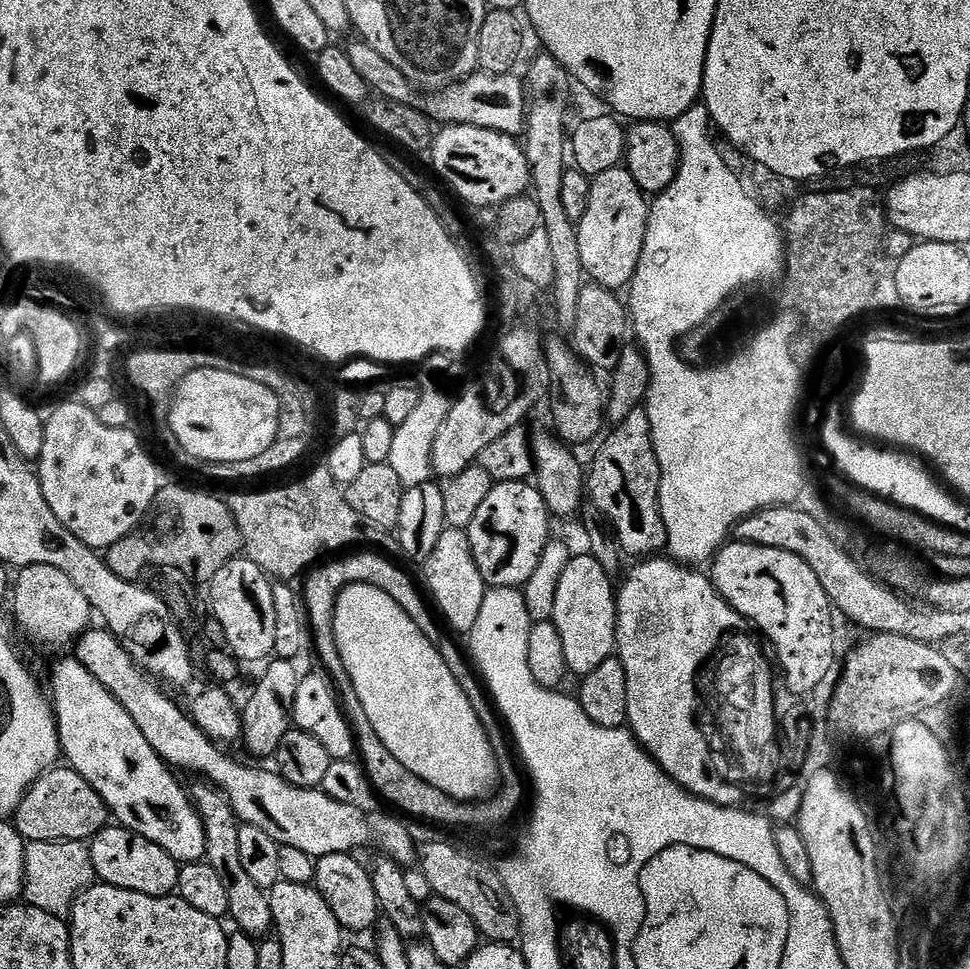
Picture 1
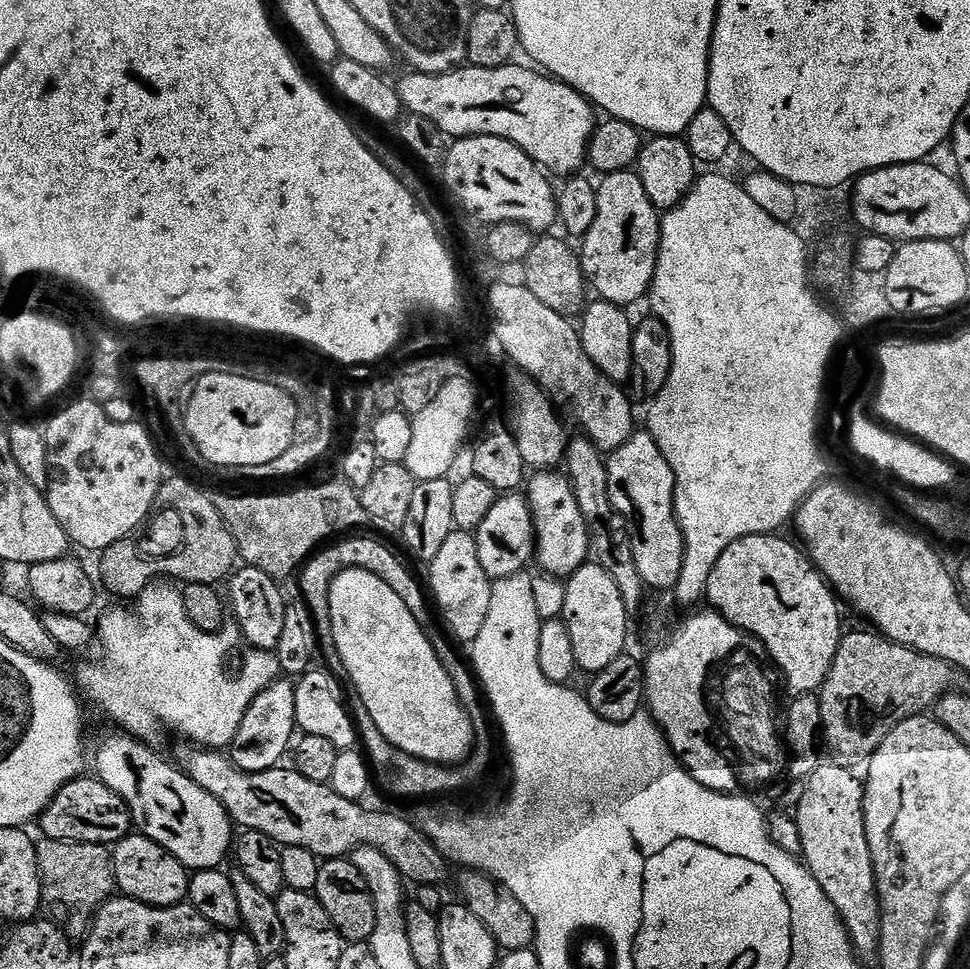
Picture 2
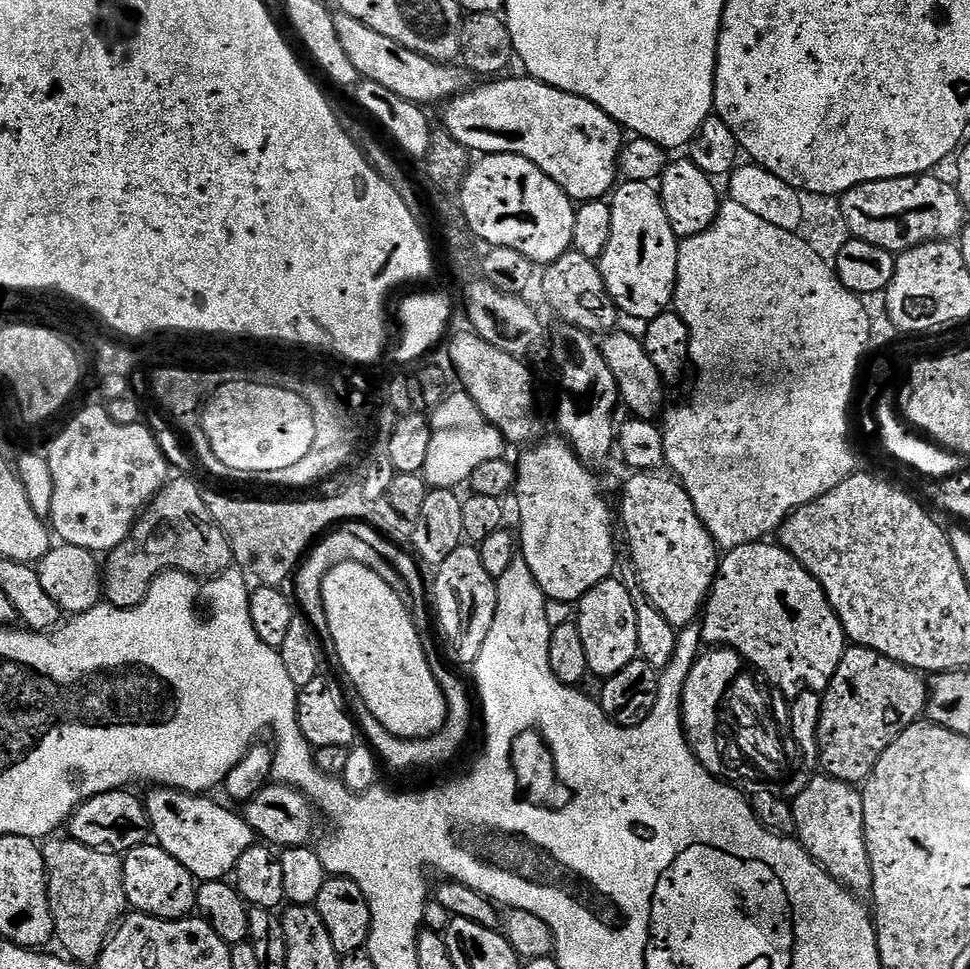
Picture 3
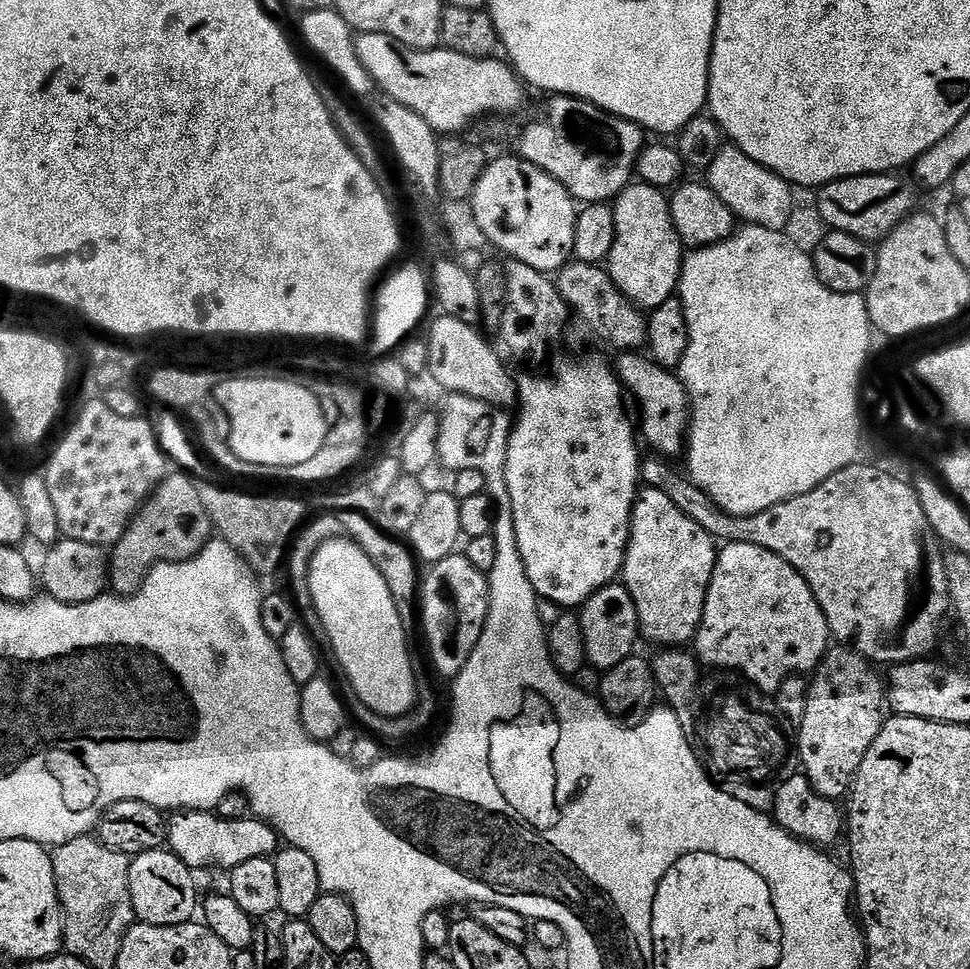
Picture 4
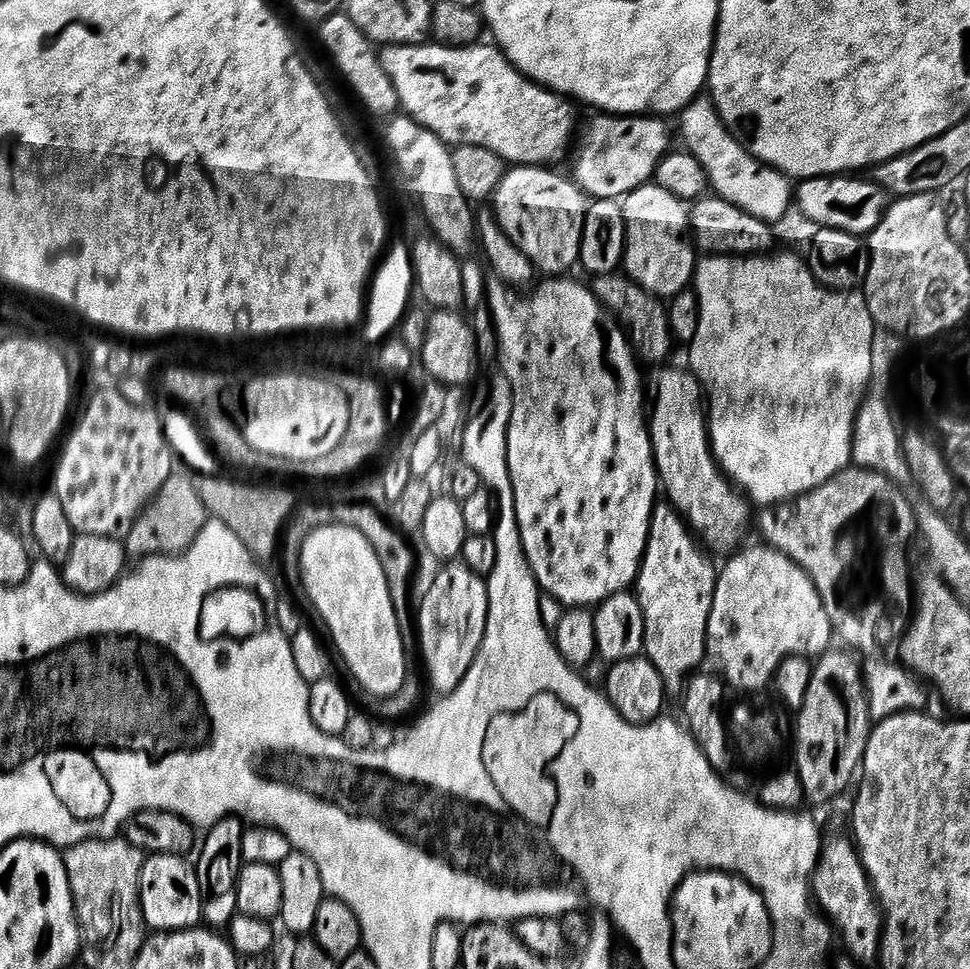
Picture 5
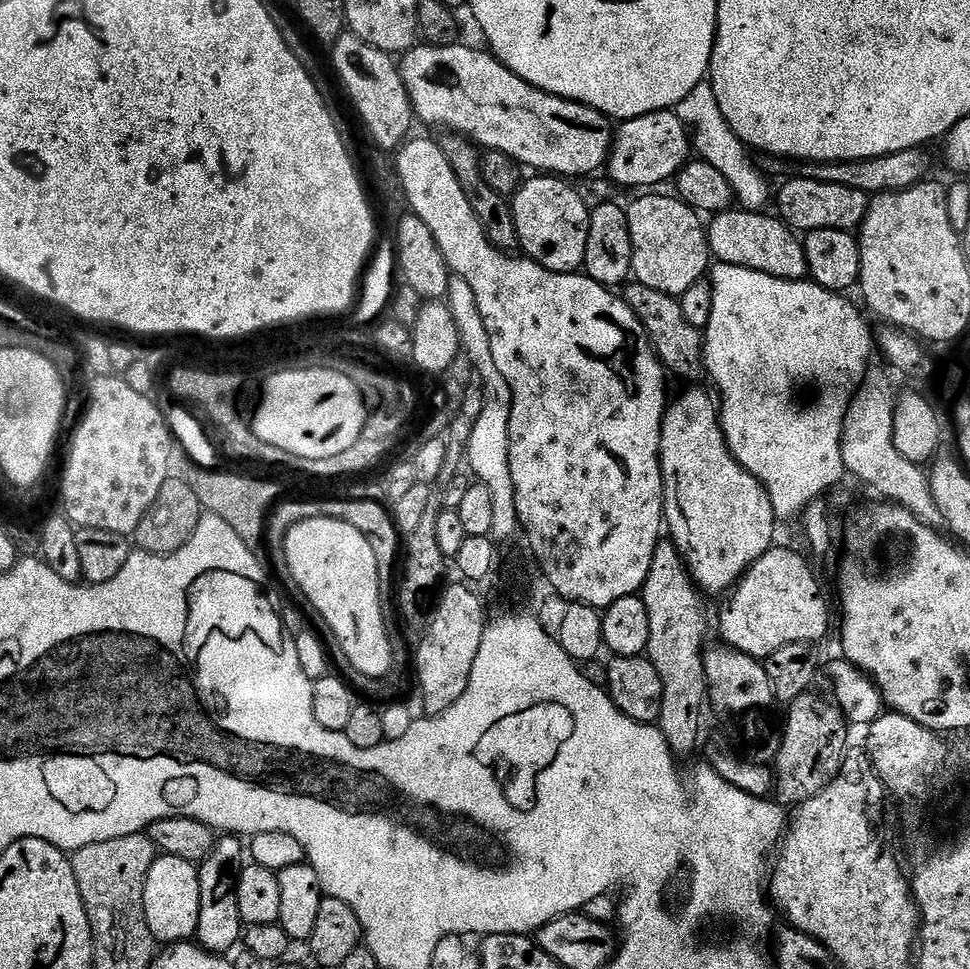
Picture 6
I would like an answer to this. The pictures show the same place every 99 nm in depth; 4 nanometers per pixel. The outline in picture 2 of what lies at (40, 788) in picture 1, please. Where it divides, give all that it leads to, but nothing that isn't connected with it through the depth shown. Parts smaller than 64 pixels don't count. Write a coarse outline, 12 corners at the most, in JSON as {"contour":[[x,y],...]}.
{"contour":[[97,777],[67,783],[41,813],[45,839],[114,846],[129,807]]}

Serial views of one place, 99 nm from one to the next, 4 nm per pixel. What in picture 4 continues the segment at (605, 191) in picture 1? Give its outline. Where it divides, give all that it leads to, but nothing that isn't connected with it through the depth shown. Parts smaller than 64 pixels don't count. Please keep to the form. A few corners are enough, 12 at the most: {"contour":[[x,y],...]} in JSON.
{"contour":[[632,182],[615,197],[612,283],[663,309],[682,241],[669,197]]}

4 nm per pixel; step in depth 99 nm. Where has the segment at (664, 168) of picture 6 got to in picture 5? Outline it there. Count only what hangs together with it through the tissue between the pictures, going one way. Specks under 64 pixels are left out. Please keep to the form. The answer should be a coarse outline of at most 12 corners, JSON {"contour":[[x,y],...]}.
{"contour":[[600,114],[579,137],[585,197],[620,200],[673,147],[652,114]]}

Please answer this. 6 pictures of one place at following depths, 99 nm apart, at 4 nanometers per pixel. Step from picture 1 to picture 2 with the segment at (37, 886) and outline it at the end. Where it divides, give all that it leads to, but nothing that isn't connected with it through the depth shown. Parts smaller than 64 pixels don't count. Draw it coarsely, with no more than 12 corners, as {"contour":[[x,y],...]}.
{"contour":[[36,845],[41,911],[71,941],[115,891],[107,845]]}

